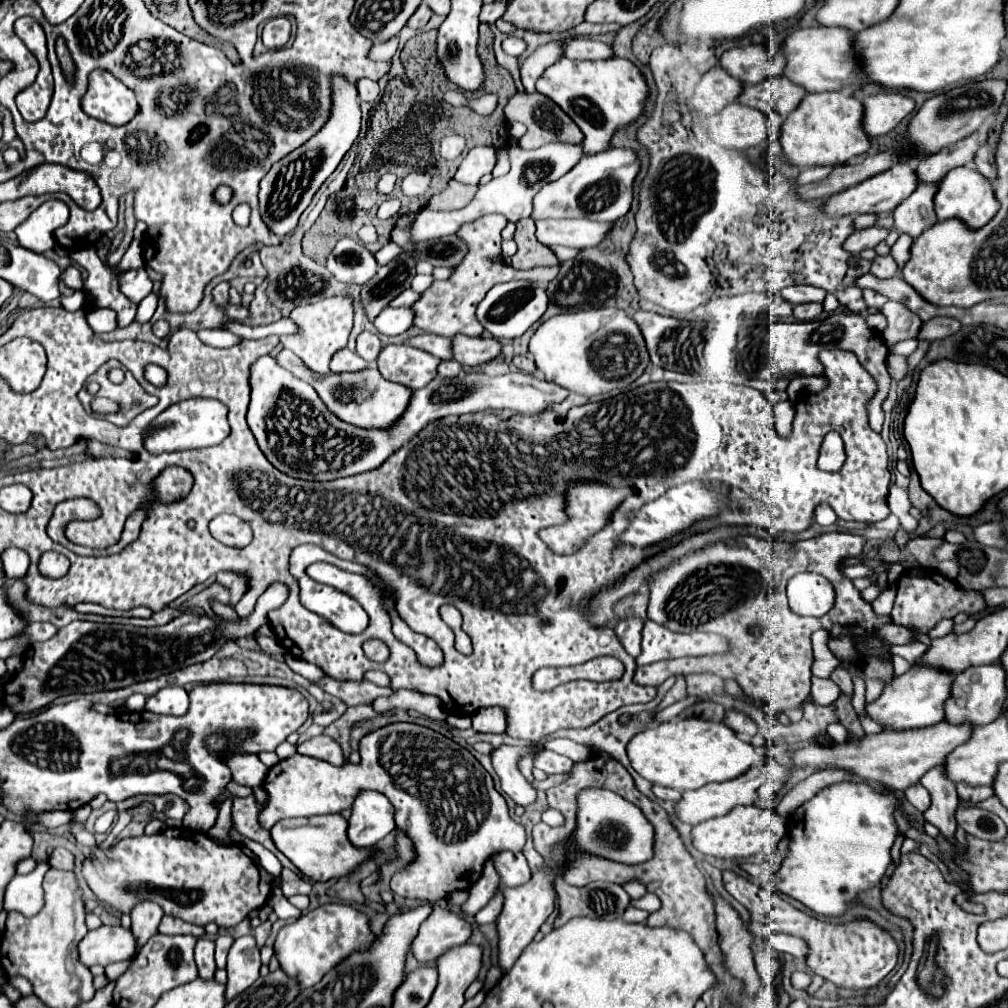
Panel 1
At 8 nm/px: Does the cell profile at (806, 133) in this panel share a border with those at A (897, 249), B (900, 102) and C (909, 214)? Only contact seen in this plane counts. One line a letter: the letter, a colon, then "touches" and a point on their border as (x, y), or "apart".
A: apart
B: touches (863, 119)
C: apart

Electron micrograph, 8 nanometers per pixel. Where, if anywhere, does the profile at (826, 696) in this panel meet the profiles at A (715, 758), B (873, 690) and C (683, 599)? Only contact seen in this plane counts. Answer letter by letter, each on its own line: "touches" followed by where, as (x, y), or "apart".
A: apart
B: apart
C: touches (810, 685)

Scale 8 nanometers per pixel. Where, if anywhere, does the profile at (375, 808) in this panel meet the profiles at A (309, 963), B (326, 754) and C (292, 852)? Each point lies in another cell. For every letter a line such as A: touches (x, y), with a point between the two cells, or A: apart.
A: apart
B: apart
C: touches (350, 840)

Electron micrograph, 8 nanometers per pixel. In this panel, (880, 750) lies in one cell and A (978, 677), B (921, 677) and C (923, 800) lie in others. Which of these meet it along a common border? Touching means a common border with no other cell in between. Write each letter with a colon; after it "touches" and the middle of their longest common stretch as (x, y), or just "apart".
A: touches (959, 722)
B: touches (911, 728)
C: touches (912, 785)

